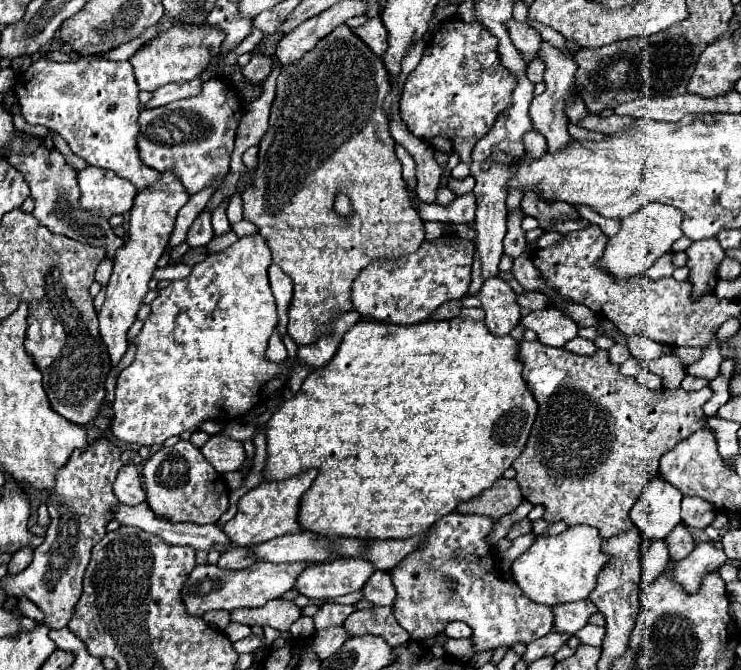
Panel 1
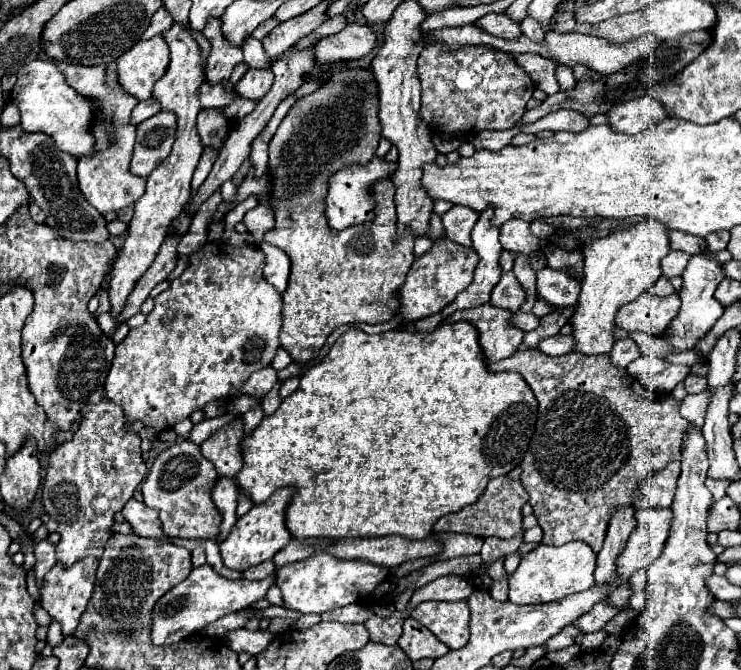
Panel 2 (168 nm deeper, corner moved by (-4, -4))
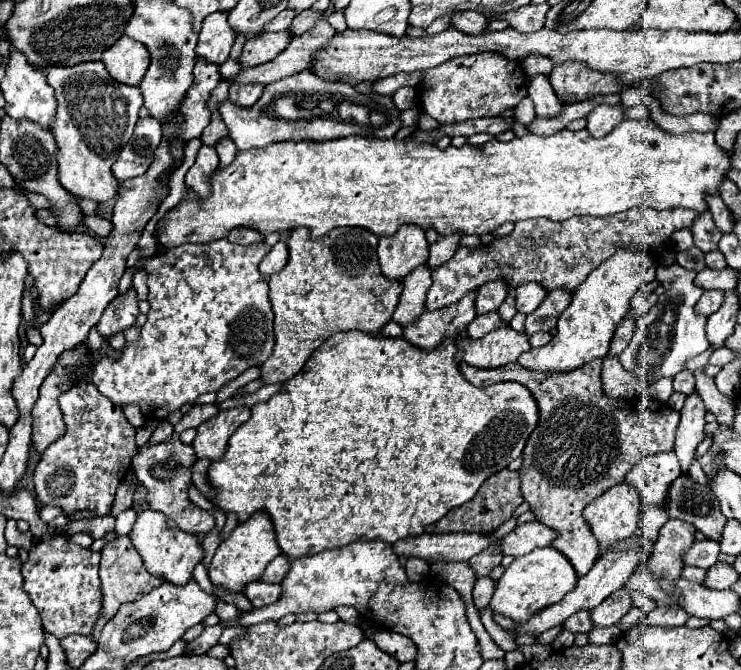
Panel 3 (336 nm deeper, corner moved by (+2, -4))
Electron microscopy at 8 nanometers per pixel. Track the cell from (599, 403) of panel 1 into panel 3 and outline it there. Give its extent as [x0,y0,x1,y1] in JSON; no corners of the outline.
[459,359,679,577]

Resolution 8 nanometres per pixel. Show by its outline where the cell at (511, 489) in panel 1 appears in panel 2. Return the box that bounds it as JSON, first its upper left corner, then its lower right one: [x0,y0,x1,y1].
[433,477,529,537]

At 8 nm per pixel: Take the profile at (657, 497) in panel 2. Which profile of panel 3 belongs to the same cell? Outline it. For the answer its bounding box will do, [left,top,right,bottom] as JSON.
[625,452,681,539]

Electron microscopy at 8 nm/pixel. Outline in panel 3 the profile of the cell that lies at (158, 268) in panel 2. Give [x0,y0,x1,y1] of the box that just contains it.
[97,287,139,337]

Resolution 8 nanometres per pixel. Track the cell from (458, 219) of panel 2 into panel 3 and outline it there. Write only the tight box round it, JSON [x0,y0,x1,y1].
[429,235,463,269]

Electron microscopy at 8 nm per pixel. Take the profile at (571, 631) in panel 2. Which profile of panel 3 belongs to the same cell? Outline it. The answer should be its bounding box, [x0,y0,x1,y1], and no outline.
[563,611,593,633]

